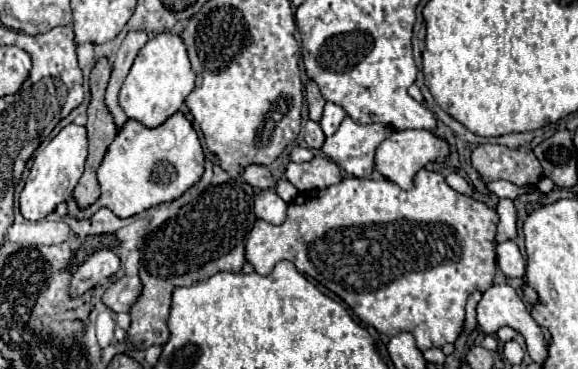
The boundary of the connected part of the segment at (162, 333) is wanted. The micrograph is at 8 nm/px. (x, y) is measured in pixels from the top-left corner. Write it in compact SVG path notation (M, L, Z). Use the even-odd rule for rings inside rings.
M241 177L229 179L221 185L209 185L199 199L181 207L177 217L149 233L149 243L143 243L141 249L139 267L143 291L129 311L131 327L127 329L127 341L135 349L145 351L147 347L167 343L169 329L165 321L175 287L189 287L219 271L241 271L245 263L245 239L257 219L253 213L253 197L253 187L243 183Z

